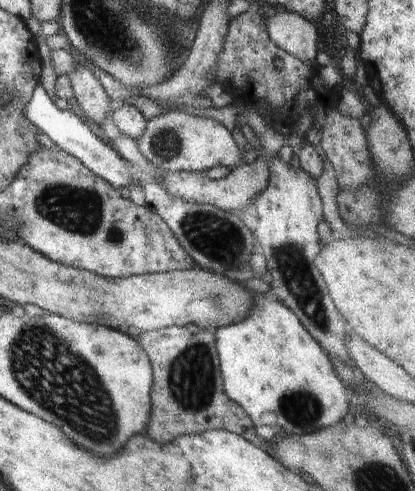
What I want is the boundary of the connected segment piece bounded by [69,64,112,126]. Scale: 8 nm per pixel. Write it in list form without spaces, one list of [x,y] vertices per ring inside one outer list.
[[[77,64],[77,70],[69,73],[74,98],[77,100],[80,112],[92,123],[100,126],[110,112],[110,97],[104,91],[100,81],[94,74]]]

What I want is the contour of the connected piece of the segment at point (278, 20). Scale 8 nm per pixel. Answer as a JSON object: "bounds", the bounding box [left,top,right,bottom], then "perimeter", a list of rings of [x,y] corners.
{"bounds":[267,9,319,62],"perimeter":[[[284,9],[269,10],[267,31],[276,46],[302,62],[315,59],[319,52],[319,34],[308,19]]]}

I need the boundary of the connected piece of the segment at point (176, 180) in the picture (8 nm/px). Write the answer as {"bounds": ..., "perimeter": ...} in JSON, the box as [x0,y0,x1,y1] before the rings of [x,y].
{"bounds":[160,154,269,213],"perimeter":[[[258,154],[258,158],[249,165],[240,165],[234,169],[231,169],[228,172],[228,175],[223,177],[222,179],[209,179],[202,175],[201,172],[192,172],[192,171],[172,171],[166,172],[161,171],[163,174],[163,180],[160,184],[173,196],[180,197],[185,201],[192,201],[195,203],[202,203],[205,205],[212,205],[218,208],[221,208],[223,211],[230,211],[231,213],[234,210],[240,211],[244,210],[246,206],[250,204],[250,200],[258,194],[260,194],[269,183],[269,164],[264,164],[262,160],[260,160],[260,154]]]}

